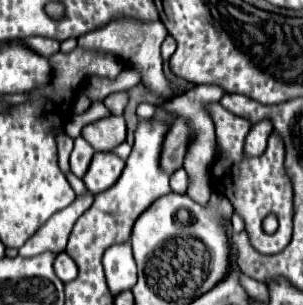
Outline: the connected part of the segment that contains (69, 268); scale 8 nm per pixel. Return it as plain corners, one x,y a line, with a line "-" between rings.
60,252
54,260
54,272
56,276
62,280
62,282
70,282
78,276
78,268
74,264
74,260
66,254
66,252

